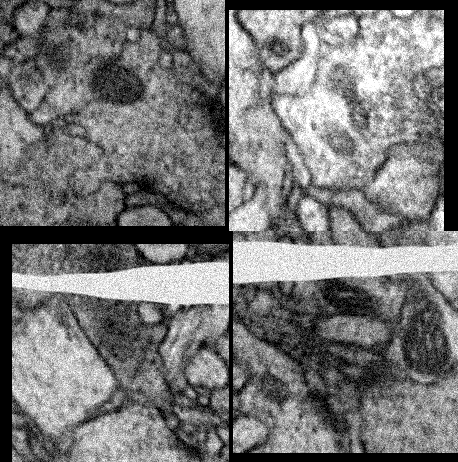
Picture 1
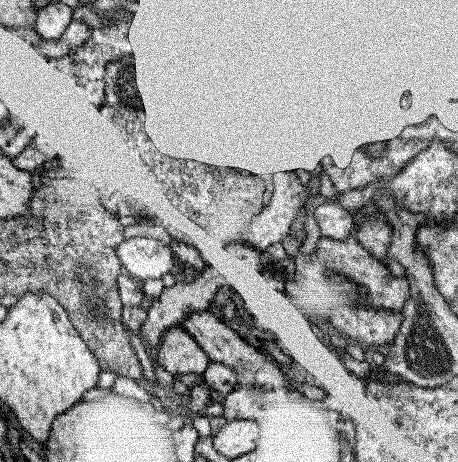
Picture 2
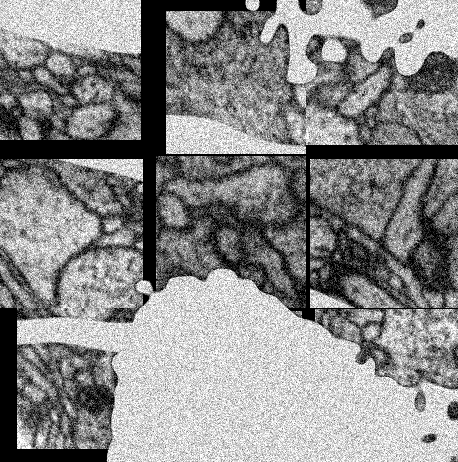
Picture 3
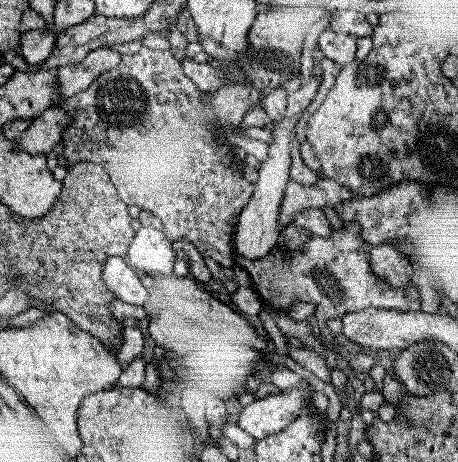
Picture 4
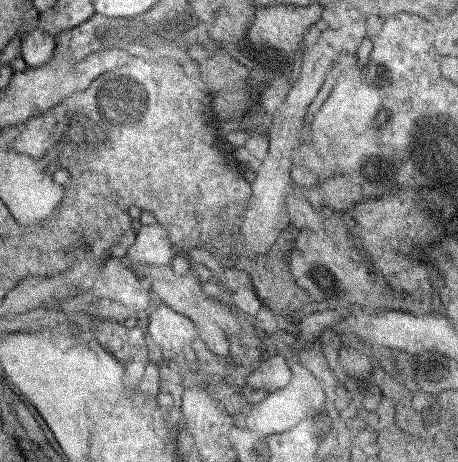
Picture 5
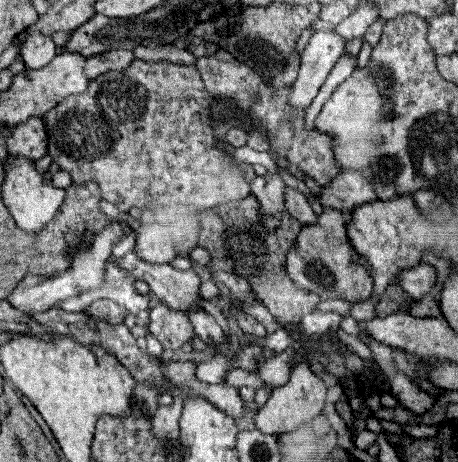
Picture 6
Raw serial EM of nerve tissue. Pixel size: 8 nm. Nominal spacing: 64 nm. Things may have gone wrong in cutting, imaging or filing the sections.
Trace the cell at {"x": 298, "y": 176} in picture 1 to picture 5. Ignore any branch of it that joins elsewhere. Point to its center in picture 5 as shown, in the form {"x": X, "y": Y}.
{"x": 273, "y": 97}

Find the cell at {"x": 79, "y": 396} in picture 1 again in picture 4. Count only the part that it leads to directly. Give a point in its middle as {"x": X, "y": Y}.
{"x": 55, "y": 365}

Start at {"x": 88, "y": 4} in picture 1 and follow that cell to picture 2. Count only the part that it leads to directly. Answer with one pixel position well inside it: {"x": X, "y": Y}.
{"x": 121, "y": 37}

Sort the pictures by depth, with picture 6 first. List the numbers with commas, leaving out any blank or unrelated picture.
6, 5, 4, 3, 2, 1

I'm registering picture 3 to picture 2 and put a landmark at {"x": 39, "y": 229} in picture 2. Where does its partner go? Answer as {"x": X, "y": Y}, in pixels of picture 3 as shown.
{"x": 218, "y": 48}

